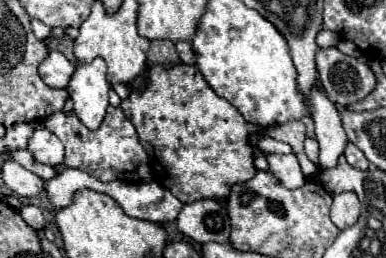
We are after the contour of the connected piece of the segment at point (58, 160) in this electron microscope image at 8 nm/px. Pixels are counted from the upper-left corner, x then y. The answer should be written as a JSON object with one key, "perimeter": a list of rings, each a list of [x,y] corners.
{"perimeter":[[[45,128],[35,130],[35,134],[29,140],[29,152],[41,164],[49,164],[49,166],[63,164],[63,144],[53,132]]]}

